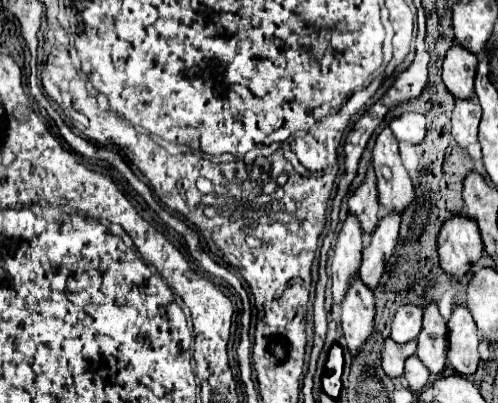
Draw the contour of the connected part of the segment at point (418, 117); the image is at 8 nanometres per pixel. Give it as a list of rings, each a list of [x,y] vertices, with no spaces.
[[[406,112],[400,118],[394,118],[390,122],[390,130],[396,136],[398,142],[410,142],[410,144],[422,144],[426,136],[426,122],[422,114]]]

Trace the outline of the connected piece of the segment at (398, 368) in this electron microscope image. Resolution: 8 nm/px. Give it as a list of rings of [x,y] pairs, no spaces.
[[[388,338],[384,342],[384,350],[382,350],[382,368],[390,378],[402,376],[404,374],[404,362],[406,358],[410,358],[416,352],[416,342],[408,342],[408,344],[398,344],[392,338]]]

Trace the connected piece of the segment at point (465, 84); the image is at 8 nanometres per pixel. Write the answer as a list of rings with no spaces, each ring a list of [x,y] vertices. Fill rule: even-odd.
[[[454,44],[446,58],[444,58],[444,68],[442,68],[442,78],[448,88],[448,92],[454,98],[474,98],[474,76],[476,76],[476,66],[478,66],[478,56],[474,56],[468,50],[458,48]]]

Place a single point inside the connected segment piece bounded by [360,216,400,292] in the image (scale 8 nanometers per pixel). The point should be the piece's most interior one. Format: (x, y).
(377, 254)

